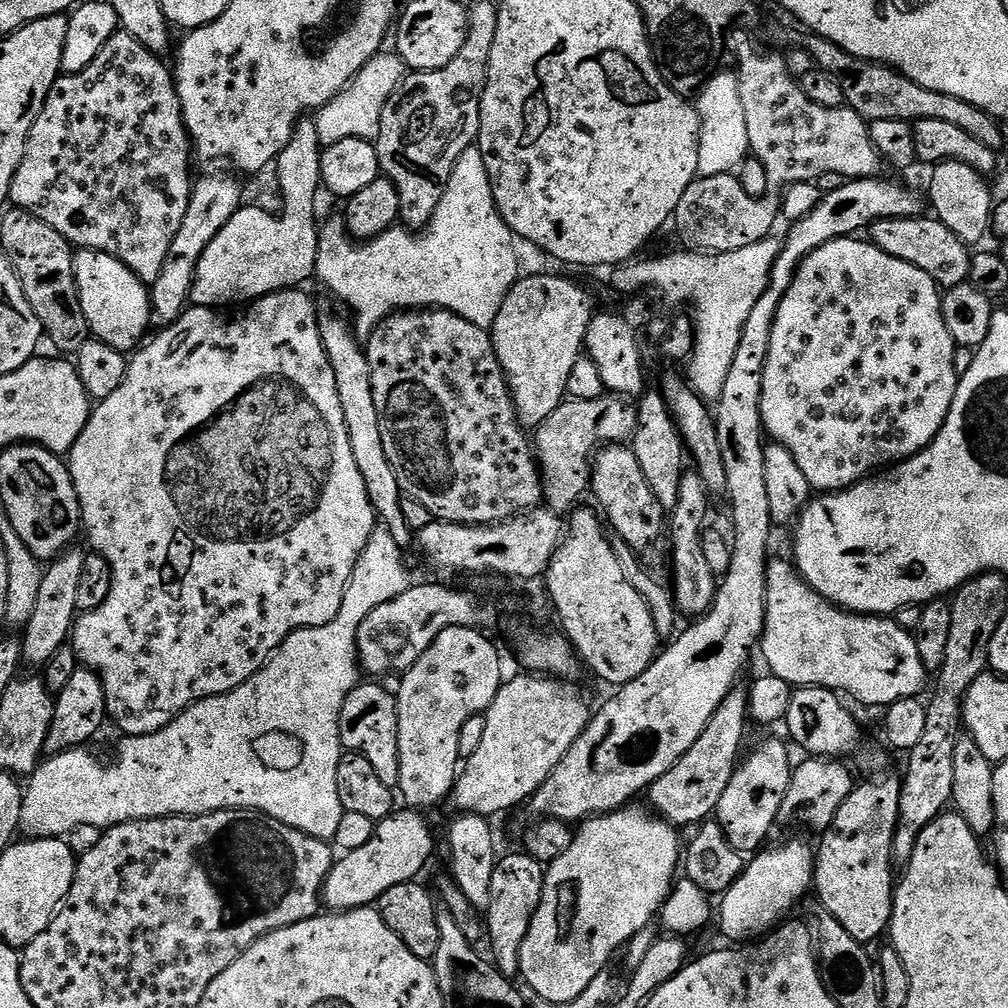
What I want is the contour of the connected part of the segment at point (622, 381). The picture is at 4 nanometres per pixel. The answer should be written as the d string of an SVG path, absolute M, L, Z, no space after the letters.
M640 298L629 300L632 301L620 313L597 311L584 339L586 354L592 359L594 366L598 366L598 374L602 374L605 389L621 398L639 397L646 388L644 364L640 361L640 336L636 333L636 324L647 318L648 308Z

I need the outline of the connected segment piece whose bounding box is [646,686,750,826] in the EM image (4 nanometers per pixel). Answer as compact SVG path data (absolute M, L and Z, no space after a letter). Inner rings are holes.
M737 686L722 706L714 710L714 718L710 718L706 730L702 730L702 738L698 738L698 742L682 754L680 761L648 789L646 799L656 807L653 808L655 815L673 826L705 823L715 813L726 786L730 786L730 778L742 756L740 747L744 744L744 727L749 727L749 724L748 688Z

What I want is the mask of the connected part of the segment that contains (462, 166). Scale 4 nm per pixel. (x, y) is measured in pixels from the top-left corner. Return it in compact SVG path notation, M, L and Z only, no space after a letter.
M466 154L458 158L432 221L419 231L393 226L372 240L357 242L343 223L323 225L314 276L345 304L343 307L350 313L360 338L367 338L393 312L422 308L445 308L466 322L488 330L498 318L502 302L506 302L510 290L522 276L515 243L512 231L496 209L486 162L478 154Z

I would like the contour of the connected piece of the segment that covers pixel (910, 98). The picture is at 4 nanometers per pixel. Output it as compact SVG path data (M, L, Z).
M808 34L805 37L802 47L810 54L813 65L826 74L831 74L842 85L845 105L853 108L863 120L912 124L917 120L934 118L938 122L950 122L958 126L958 130L970 134L970 138L982 142L982 146L990 146L993 150L1000 150L1003 146L1001 125L987 112L978 110L978 106L970 106L970 102L962 102L962 98L950 98L950 94L938 94L938 90L926 90L926 86L918 86L918 82L906 78L896 69L889 68L886 64L860 60L821 36Z

